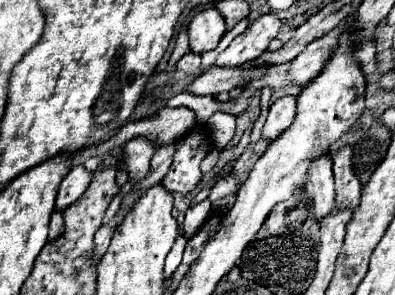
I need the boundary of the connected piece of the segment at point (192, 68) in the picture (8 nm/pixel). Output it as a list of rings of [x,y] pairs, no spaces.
[[[192,51],[186,53],[186,55],[178,61],[178,69],[184,71],[184,73],[196,73],[198,67],[200,67],[200,55],[196,55],[196,53],[192,53]]]

